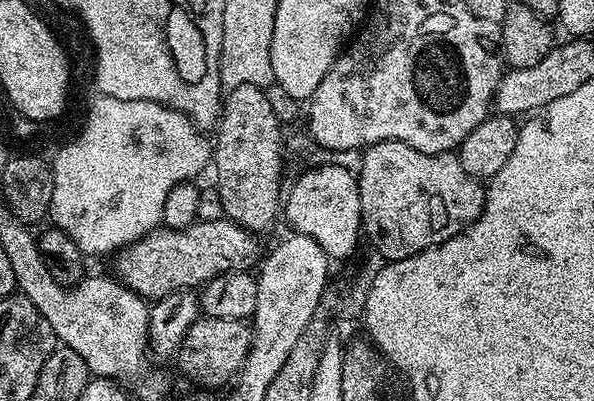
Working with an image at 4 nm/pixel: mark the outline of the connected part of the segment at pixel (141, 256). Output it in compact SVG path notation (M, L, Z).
M226 216L217 221L196 220L186 229L158 227L116 254L116 276L138 297L155 302L172 293L196 290L224 273L252 270L263 257L257 241L254 234Z

